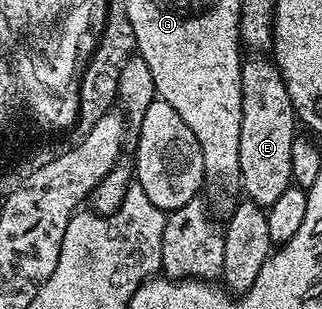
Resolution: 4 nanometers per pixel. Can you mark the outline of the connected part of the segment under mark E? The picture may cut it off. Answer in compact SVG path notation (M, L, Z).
M254 55L242 62L242 78L240 79L242 92L242 118L240 119L240 189L243 189L249 200L263 207L269 207L284 195L284 191L291 188L292 182L292 145L296 136L296 118L294 108L288 99L288 87L284 87L284 79L280 75L273 60L262 55Z

